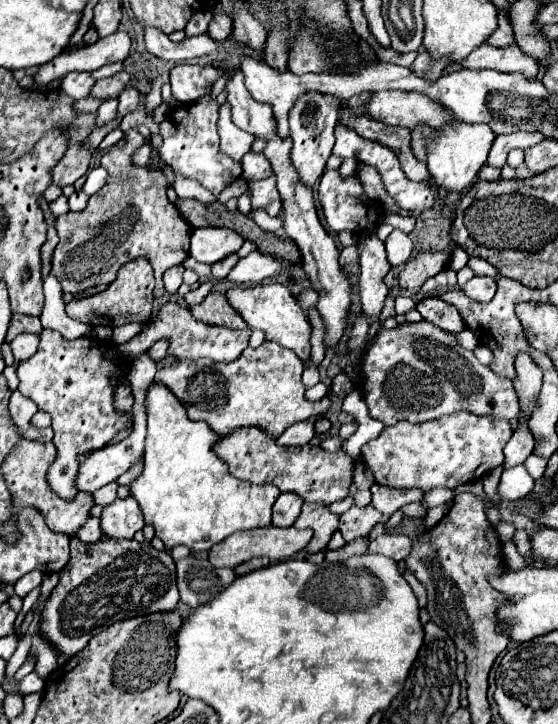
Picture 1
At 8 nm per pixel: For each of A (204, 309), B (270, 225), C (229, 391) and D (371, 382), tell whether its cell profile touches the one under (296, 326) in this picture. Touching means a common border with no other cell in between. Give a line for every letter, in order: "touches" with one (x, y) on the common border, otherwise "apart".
A: touches (236, 310)
B: apart
C: touches (286, 347)
D: apart

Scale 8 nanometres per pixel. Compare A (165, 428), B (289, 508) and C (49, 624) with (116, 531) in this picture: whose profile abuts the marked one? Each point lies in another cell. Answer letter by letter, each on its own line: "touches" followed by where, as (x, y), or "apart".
A: touches (139, 507)
B: apart
C: touches (118, 538)

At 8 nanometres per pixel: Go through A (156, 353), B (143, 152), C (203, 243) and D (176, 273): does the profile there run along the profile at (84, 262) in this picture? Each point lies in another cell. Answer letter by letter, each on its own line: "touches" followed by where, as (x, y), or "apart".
A: apart
B: touches (133, 153)
C: touches (189, 242)
D: touches (164, 272)

